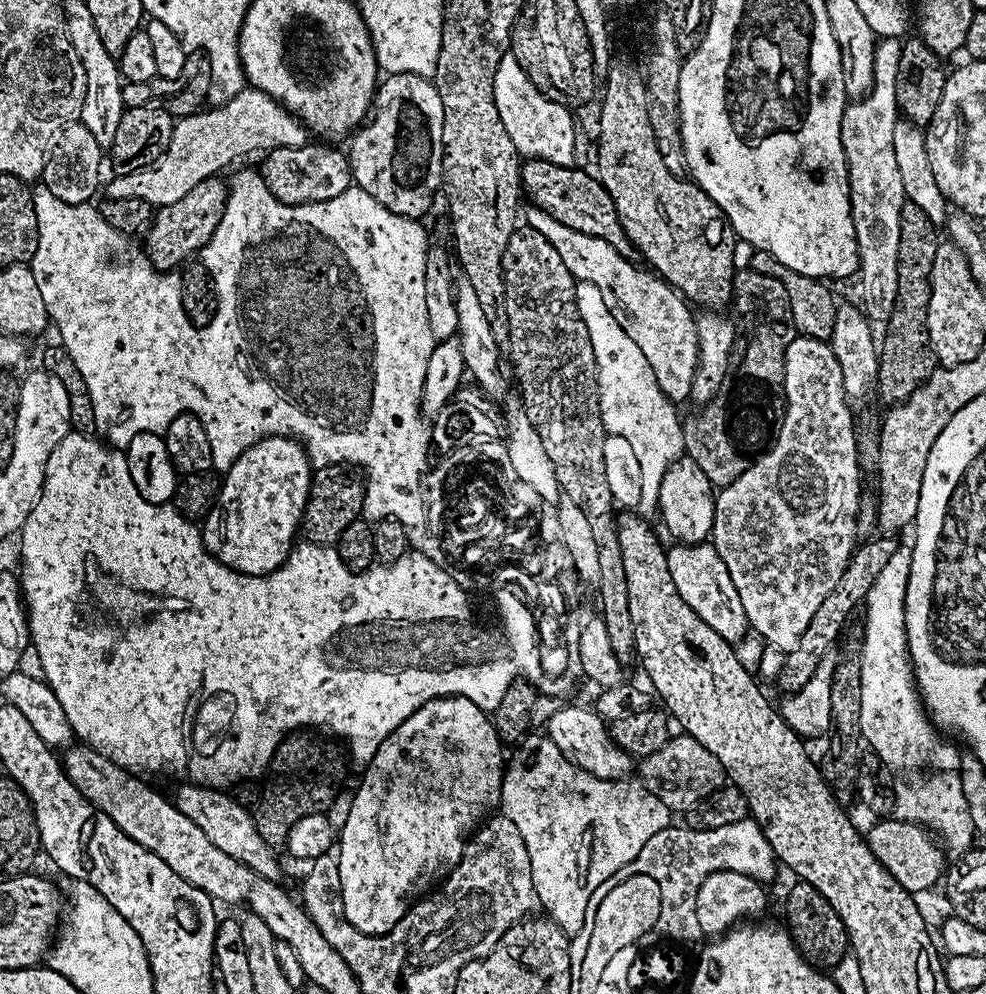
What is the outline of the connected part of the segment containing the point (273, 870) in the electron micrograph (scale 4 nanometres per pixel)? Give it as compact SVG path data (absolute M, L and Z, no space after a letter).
M183 782L176 788L174 803L218 850L230 854L238 862L242 862L250 870L254 870L259 876L264 876L268 880L279 881L280 864L276 861L277 849L269 844L260 833L260 826L257 817L251 811L238 806L234 798L227 791L221 790L216 786L198 784L195 782Z

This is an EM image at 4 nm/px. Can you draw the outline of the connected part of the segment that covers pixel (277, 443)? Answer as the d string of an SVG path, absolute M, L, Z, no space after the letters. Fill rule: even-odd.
M268 436L266 439L259 440L254 446L246 449L246 451L232 463L230 470L223 473L218 502L213 504L207 516L203 517L202 535L204 538L204 546L207 548L208 553L223 562L226 567L232 568L236 572L245 572L247 576L266 576L276 568L282 567L284 560L294 547L294 541L297 539L295 536L298 536L300 520L304 517L304 507L308 501L308 491L312 485L313 471L312 462L308 459L308 454L304 451L303 444L298 440L293 440L291 436Z

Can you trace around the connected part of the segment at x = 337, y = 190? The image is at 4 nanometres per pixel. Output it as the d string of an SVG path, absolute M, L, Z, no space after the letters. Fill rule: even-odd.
M309 142L302 147L278 147L265 153L264 162L260 166L260 173L268 188L284 204L313 204L314 202L326 202L330 198L338 198L347 188L353 187L352 168L345 151L338 151L334 146Z

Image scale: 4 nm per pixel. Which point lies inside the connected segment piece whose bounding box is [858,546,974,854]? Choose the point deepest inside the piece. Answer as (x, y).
(893, 722)

